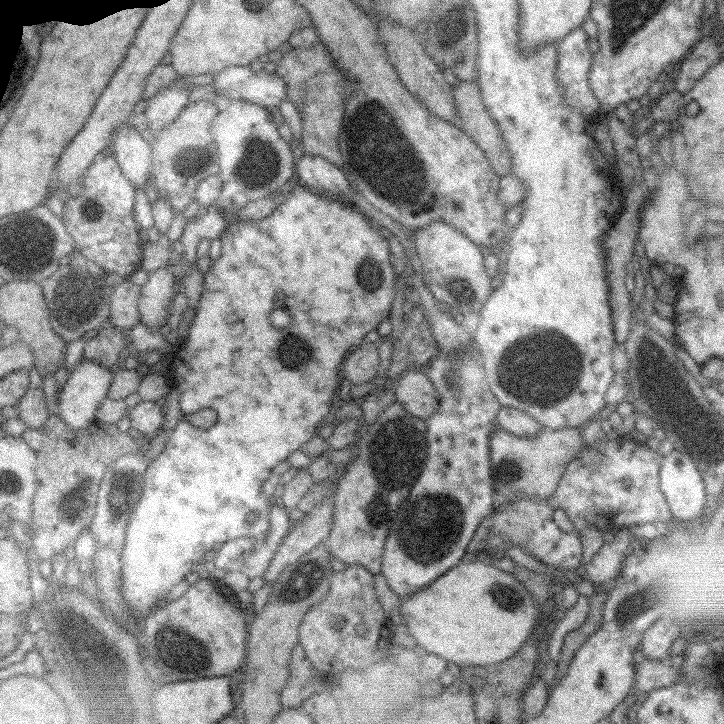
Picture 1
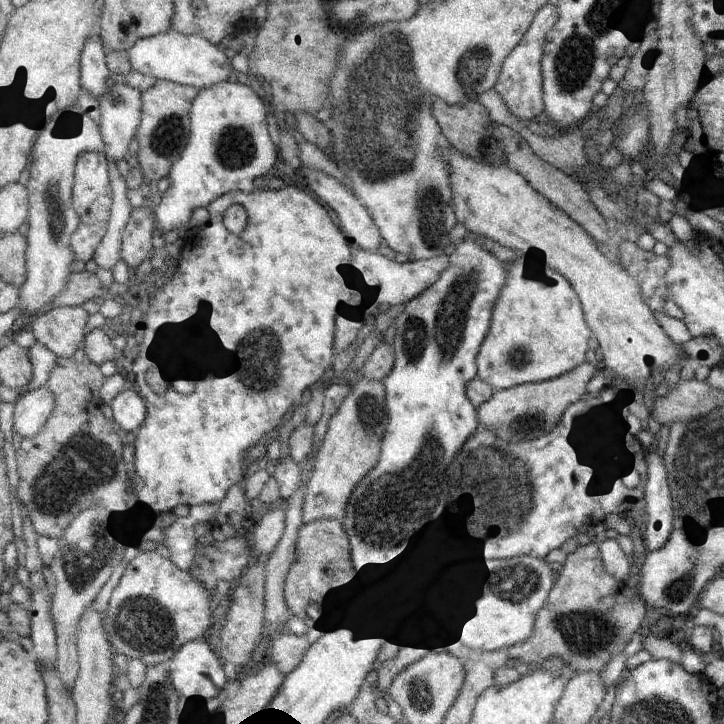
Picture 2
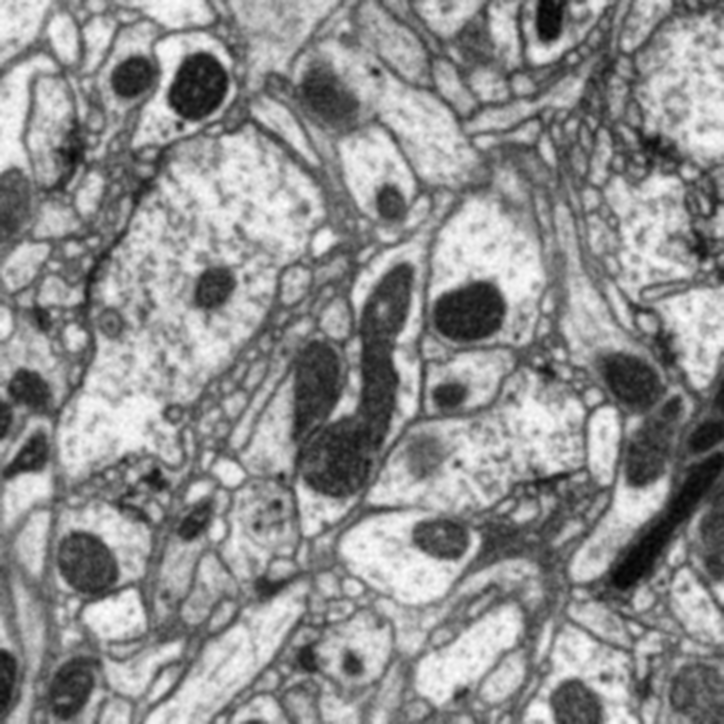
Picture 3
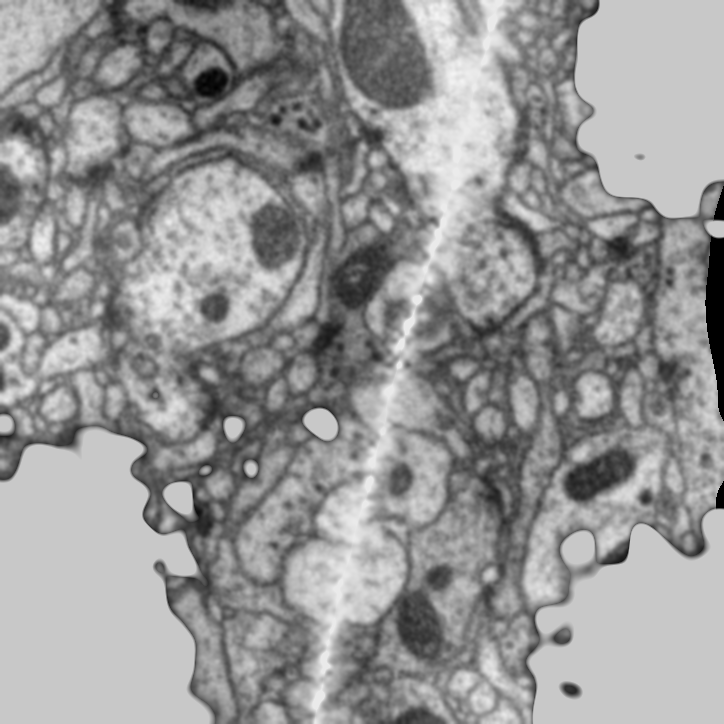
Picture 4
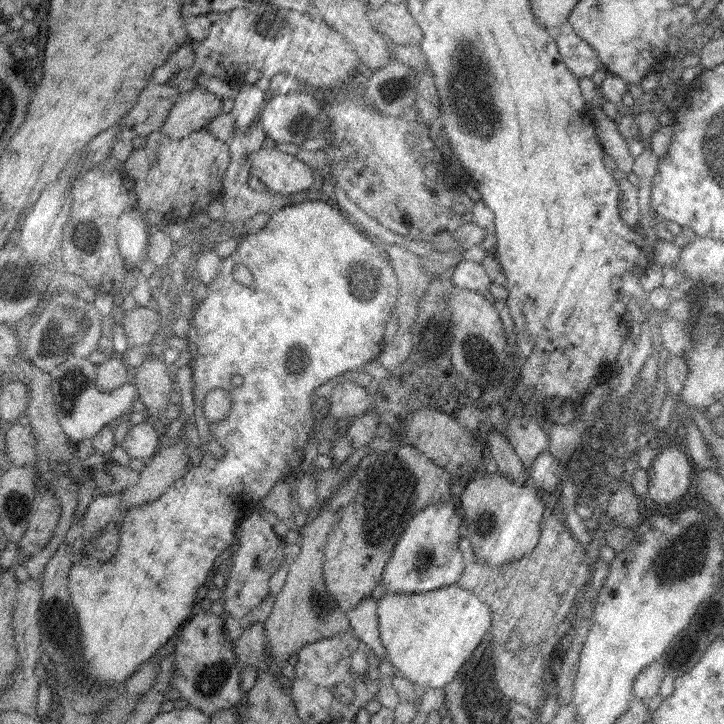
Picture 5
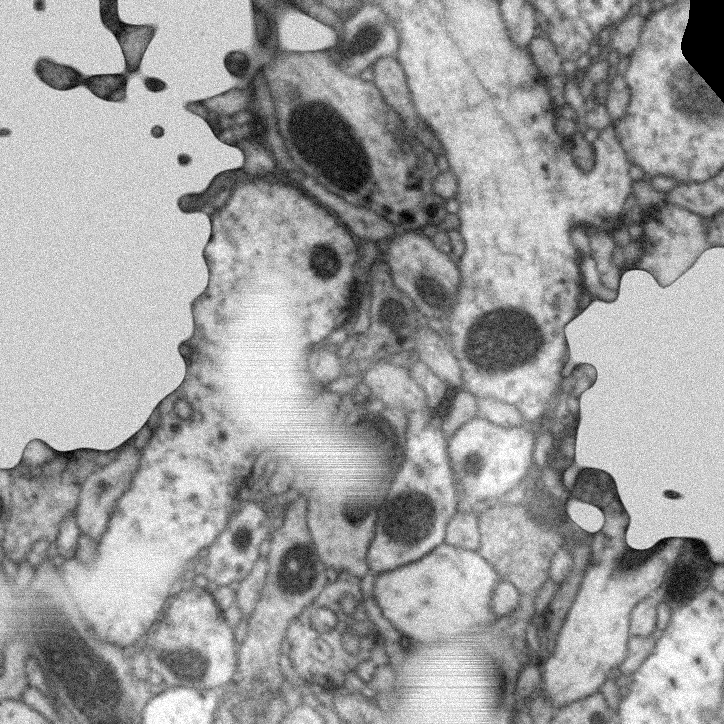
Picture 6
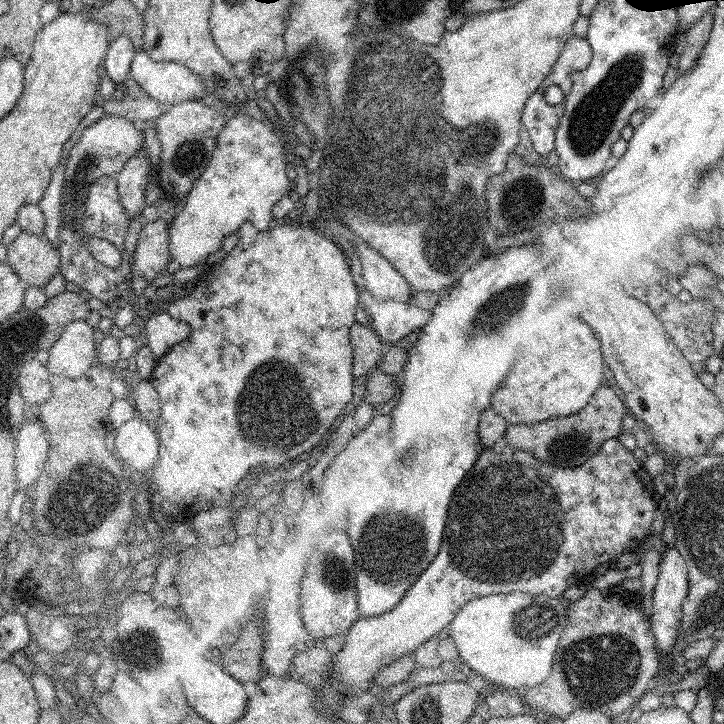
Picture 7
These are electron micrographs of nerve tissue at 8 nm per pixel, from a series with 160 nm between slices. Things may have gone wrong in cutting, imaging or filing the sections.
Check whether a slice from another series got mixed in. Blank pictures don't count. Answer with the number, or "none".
none

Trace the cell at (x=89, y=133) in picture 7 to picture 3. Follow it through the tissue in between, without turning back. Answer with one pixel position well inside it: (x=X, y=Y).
(x=9, y=199)

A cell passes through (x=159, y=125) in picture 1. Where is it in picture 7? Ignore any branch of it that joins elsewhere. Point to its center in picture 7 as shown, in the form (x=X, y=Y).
(x=132, y=179)

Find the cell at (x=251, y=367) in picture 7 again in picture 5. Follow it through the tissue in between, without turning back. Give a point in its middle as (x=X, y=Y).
(x=320, y=302)

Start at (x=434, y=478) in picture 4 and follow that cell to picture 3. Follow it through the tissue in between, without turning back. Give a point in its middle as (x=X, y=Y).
(x=472, y=380)

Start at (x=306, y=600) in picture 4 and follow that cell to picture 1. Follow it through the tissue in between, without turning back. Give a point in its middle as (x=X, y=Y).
(x=475, y=614)

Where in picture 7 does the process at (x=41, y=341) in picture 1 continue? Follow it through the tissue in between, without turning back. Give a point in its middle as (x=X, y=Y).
(x=32, y=257)

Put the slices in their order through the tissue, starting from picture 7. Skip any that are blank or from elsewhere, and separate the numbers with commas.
7, 2, 3, 1, 6, 5, 4

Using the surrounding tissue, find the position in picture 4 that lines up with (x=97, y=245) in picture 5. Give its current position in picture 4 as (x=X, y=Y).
(x=7, y=214)

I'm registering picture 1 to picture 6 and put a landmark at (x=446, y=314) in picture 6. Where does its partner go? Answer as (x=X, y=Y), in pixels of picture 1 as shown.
(x=485, y=332)

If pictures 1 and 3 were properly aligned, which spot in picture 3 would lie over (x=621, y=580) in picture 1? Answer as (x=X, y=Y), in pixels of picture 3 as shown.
(x=537, y=523)

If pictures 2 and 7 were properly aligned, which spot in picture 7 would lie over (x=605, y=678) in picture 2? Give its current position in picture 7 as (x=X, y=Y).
(x=607, y=720)

